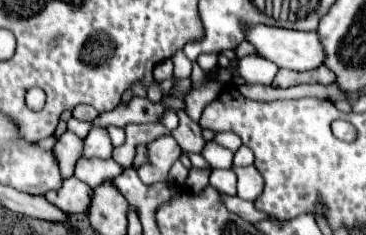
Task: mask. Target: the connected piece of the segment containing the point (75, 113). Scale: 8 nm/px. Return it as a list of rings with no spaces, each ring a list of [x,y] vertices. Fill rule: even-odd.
[[[78,105],[72,111],[72,116],[79,120],[92,121],[99,115],[98,111],[90,105]]]

